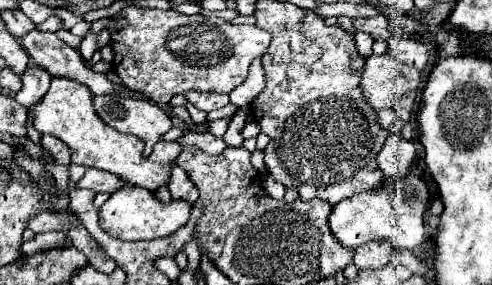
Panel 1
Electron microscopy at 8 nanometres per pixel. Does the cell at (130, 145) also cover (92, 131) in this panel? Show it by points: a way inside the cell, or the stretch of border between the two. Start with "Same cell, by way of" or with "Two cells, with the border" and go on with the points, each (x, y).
Same cell, by way of (122, 150)

